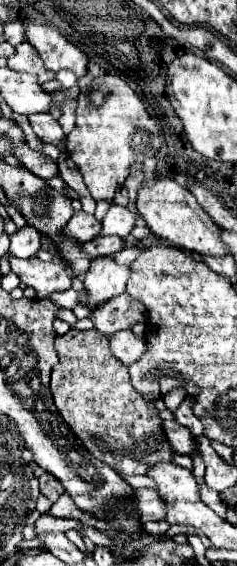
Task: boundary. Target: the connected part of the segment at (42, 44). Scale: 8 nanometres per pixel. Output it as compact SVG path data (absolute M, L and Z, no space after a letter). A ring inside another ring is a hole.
M31 23L27 25L27 41L37 49L47 69L73 69L77 77L85 75L87 55L77 45L67 41L55 27Z

